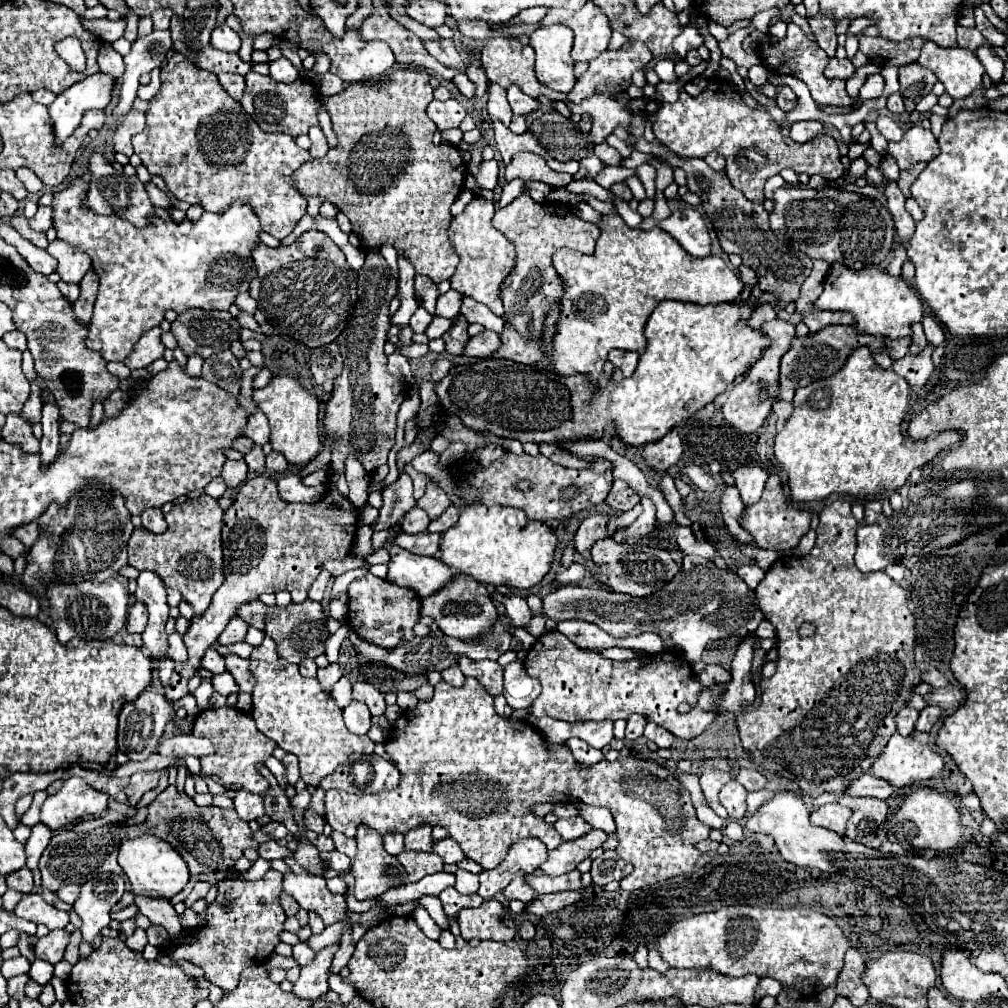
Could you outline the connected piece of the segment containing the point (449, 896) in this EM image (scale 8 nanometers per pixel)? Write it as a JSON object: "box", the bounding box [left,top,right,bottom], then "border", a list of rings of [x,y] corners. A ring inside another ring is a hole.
{"box":[438,888,484,916],"border":[[[446,888],[446,890],[442,890],[442,894],[438,896],[440,900],[442,900],[442,906],[444,906],[444,912],[448,914],[448,916],[456,916],[458,914],[458,910],[462,910],[462,908],[474,908],[474,906],[480,906],[484,900],[478,896],[478,894],[474,894],[474,896],[464,896],[464,894],[460,894],[456,888]]]}

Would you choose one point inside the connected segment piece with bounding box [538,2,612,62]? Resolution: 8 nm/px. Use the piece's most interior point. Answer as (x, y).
(592, 32)

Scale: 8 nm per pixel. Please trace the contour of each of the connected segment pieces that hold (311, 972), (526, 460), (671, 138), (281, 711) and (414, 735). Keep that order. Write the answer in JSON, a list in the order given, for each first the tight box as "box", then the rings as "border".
[{"box":[292,946,336,1002],"border":[[[328,946],[324,950],[318,952],[318,956],[314,958],[314,962],[310,966],[304,966],[300,972],[300,978],[294,982],[292,992],[302,998],[302,1000],[310,1000],[316,1002],[320,1000],[322,994],[328,992],[328,976],[330,976],[330,966],[332,966],[332,958],[336,954],[336,946]]]},{"box":[410,450,612,520],"border":[[[430,450],[418,454],[412,462],[410,462],[418,472],[424,472],[432,478],[432,482],[438,482],[438,486],[442,486],[448,494],[454,492],[456,496],[460,496],[460,488],[468,486],[474,490],[480,490],[480,500],[486,506],[512,506],[512,508],[520,508],[526,512],[526,516],[530,520],[556,520],[556,518],[570,518],[572,514],[600,504],[606,500],[610,486],[612,486],[612,464],[606,458],[596,458],[592,468],[586,470],[572,470],[560,464],[554,464],[552,460],[548,460],[546,456],[516,456],[506,452],[502,458],[494,460],[488,468],[478,466],[476,462],[470,462],[466,468],[466,476],[464,476],[464,466],[460,468],[460,484],[458,478],[452,478],[448,468],[440,468],[438,466],[438,456],[432,454]]]},{"box":[652,80,844,204],"border":[[[710,80],[698,96],[690,96],[686,90],[680,90],[674,104],[664,102],[654,112],[652,130],[656,140],[678,156],[704,158],[708,152],[724,156],[726,176],[732,186],[742,190],[744,196],[756,204],[764,202],[764,182],[784,168],[792,168],[794,172],[804,172],[808,176],[820,174],[826,180],[838,180],[844,174],[838,144],[832,136],[820,134],[804,144],[794,142],[790,136],[782,136],[780,126],[774,122],[770,112],[764,108],[750,108],[742,94],[728,82]]]},{"box":[250,658,374,786],"border":[[[284,658],[272,664],[250,660],[250,672],[256,678],[252,690],[252,716],[258,730],[278,742],[280,748],[298,756],[300,778],[308,786],[318,786],[320,780],[346,762],[352,752],[374,754],[374,742],[368,736],[356,736],[346,730],[332,690],[326,690],[318,678],[304,678],[298,672],[298,664],[290,664]]]},{"box":[326,678,710,892],"border":[[[466,678],[466,684],[460,688],[454,688],[446,682],[436,684],[434,698],[430,702],[418,702],[414,710],[404,712],[394,722],[394,732],[396,736],[390,738],[384,746],[392,762],[398,764],[398,788],[362,796],[348,794],[344,790],[326,792],[326,822],[348,838],[356,838],[356,828],[360,824],[366,824],[380,834],[406,834],[422,822],[430,822],[434,826],[444,826],[468,858],[476,860],[484,870],[490,870],[496,868],[506,850],[522,838],[540,838],[548,846],[548,850],[554,850],[562,842],[562,838],[556,836],[552,824],[536,818],[530,806],[534,802],[560,804],[574,798],[594,806],[606,806],[612,812],[618,836],[616,854],[634,866],[632,874],[628,874],[620,882],[620,888],[632,892],[680,874],[690,874],[702,854],[696,844],[706,840],[710,834],[710,828],[696,818],[690,792],[656,760],[620,756],[616,762],[602,760],[586,770],[580,770],[574,762],[572,752],[564,744],[552,746],[548,750],[542,734],[534,726],[530,728],[526,720],[512,722],[508,718],[502,718],[494,708],[492,696],[476,678]]]}]

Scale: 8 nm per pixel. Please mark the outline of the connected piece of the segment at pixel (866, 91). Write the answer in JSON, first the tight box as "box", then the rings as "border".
{"box":[860,74,884,100],"border":[[[872,74],[866,78],[864,86],[860,88],[860,100],[878,98],[884,92],[884,78],[880,74]]]}

